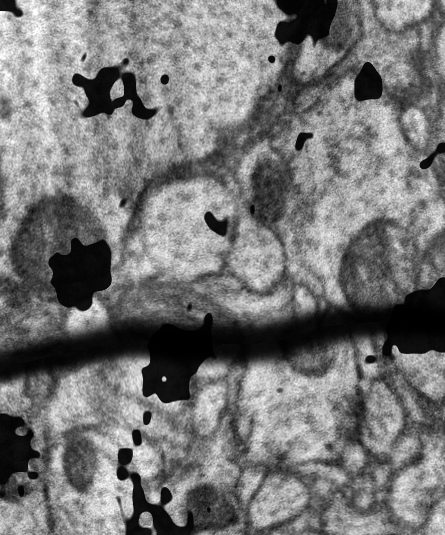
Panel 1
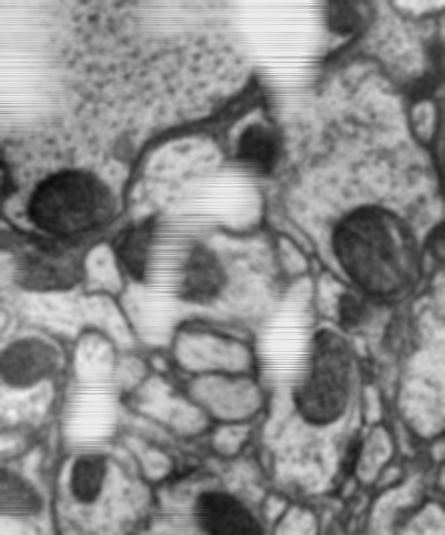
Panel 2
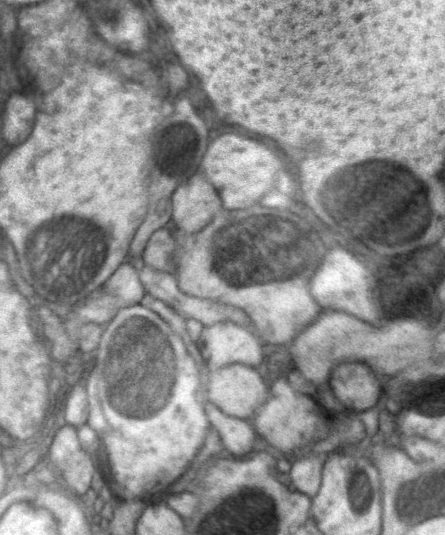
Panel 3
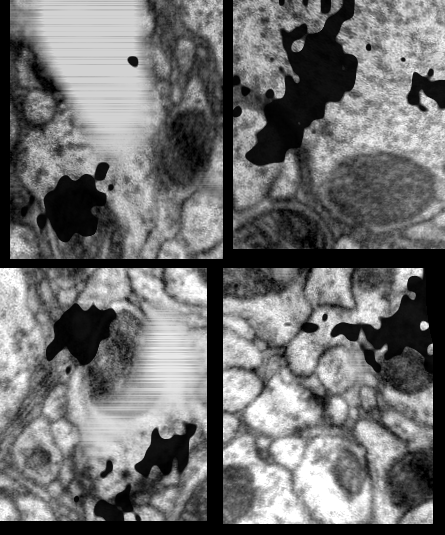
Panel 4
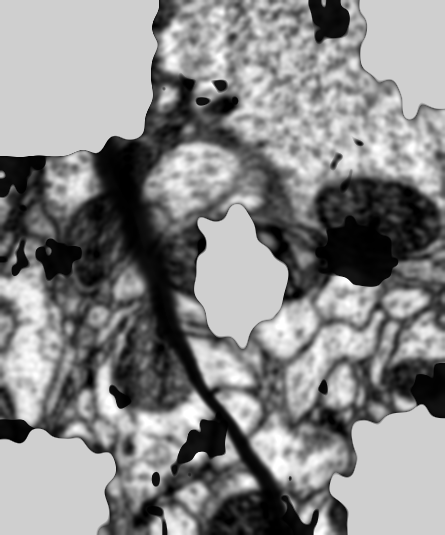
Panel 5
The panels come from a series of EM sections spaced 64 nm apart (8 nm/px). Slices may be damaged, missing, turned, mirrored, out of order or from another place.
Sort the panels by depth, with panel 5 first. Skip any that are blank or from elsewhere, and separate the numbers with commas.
5, 4, 3, 2, 1

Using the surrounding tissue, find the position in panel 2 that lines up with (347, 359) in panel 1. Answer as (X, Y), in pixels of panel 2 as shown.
(354, 409)

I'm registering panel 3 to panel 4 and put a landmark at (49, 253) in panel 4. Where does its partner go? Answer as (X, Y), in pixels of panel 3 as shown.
(22, 278)

